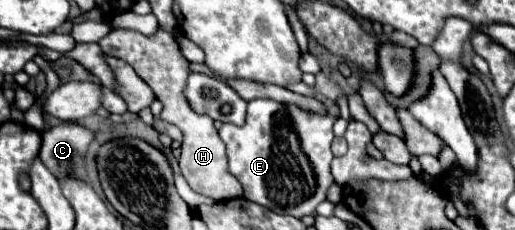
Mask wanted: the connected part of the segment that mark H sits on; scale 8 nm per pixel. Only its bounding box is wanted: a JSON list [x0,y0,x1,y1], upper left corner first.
[99,29,241,201]

